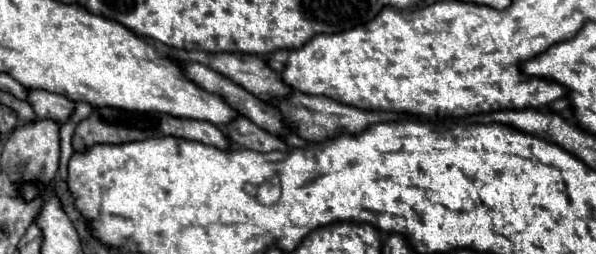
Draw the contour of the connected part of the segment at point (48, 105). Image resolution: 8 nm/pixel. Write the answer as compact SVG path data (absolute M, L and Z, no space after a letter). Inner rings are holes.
M27 90L27 102L35 110L37 118L51 118L59 124L73 114L73 102L69 98L47 90Z

